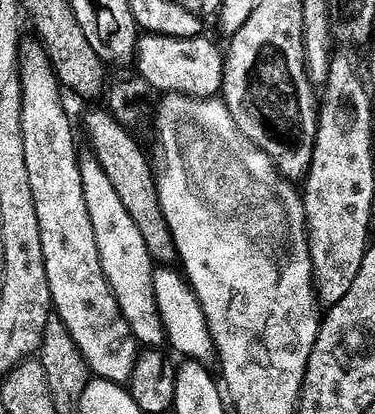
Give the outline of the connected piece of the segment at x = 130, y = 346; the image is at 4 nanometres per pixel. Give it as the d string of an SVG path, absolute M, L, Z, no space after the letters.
M23 43L20 48L21 54L19 61L19 76L21 78L22 86L21 133L24 136L24 158L25 165L28 169L28 180L31 183L32 198L36 205L37 222L38 224L40 224L40 238L44 253L45 270L47 271L48 275L51 305L53 306L57 319L62 320L65 324L65 328L70 334L72 334L72 342L76 342L76 346L80 350L80 354L84 354L84 362L87 364L88 367L90 367L91 373L93 373L93 375L97 377L97 379L99 376L100 379L107 380L107 382L110 383L107 385L126 386L130 383L130 379L132 378L132 370L134 369L134 367L136 366L136 362L138 361L140 355L140 345L138 343L138 339L134 337L129 324L127 323L127 321L125 321L122 312L119 308L119 304L117 304L117 300L101 269L99 252L95 242L95 234L93 226L91 224L91 220L89 218L87 203L85 202L85 196L83 192L83 180L81 178L80 168L80 155L78 156L78 150L76 148L76 140L74 138L72 122L67 112L64 111L64 106L62 104L62 98L60 96L60 94L62 95L61 84L58 83L58 77L55 75L54 68L51 66L50 59L47 56L46 51L43 50L41 43L33 43L34 44Z

